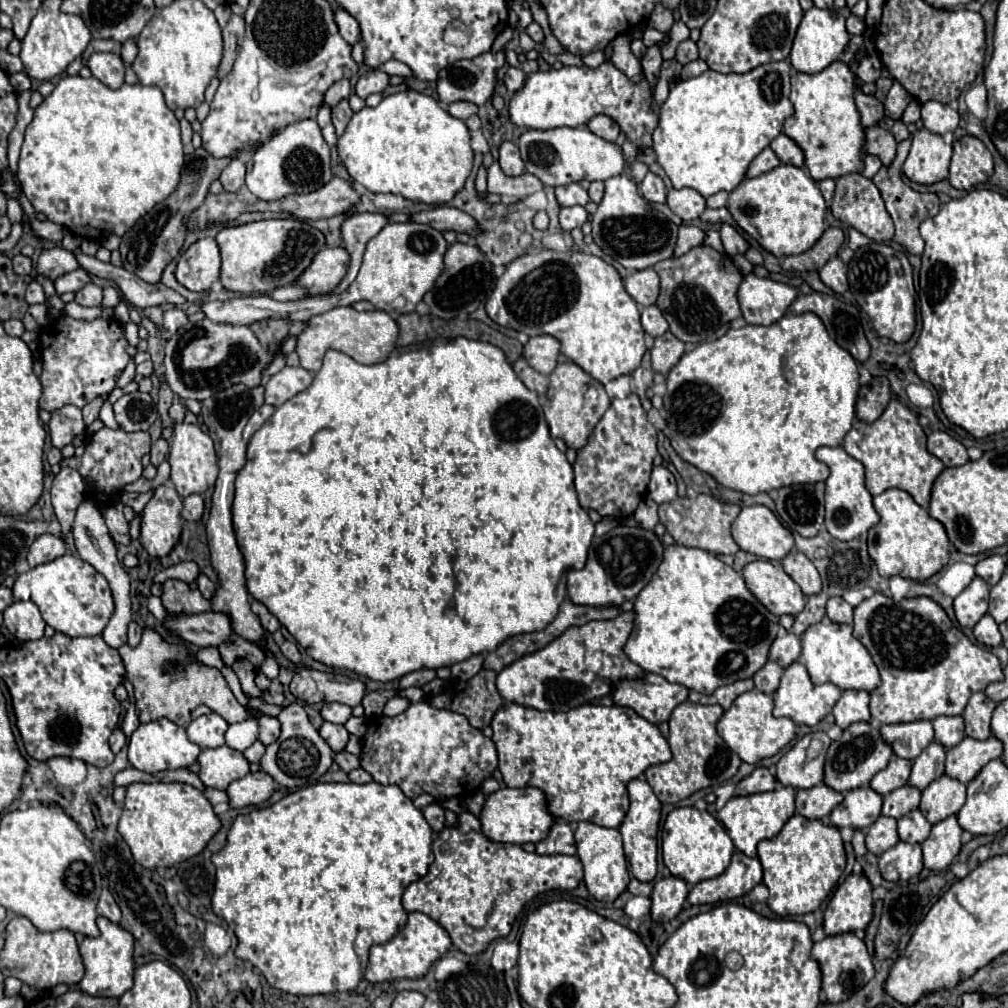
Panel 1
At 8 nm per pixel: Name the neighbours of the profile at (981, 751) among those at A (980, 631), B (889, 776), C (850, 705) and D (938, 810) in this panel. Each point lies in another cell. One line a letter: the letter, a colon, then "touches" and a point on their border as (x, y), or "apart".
A: apart
B: apart
C: apart
D: touches (954, 778)

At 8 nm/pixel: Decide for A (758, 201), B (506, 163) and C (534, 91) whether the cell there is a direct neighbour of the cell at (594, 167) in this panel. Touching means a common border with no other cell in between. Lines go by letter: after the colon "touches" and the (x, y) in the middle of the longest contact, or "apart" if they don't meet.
A: apart
B: touches (520, 157)
C: touches (554, 128)

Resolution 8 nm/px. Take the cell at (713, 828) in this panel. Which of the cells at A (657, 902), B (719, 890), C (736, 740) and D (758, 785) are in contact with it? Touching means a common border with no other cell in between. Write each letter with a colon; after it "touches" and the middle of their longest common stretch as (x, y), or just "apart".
A: touches (680, 878)
B: touches (719, 874)
C: apart
D: apart

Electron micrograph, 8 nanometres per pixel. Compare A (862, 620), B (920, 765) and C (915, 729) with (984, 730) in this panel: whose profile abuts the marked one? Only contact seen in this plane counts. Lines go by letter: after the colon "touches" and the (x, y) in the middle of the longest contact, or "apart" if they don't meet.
A: touches (968, 700)
B: apart
C: apart

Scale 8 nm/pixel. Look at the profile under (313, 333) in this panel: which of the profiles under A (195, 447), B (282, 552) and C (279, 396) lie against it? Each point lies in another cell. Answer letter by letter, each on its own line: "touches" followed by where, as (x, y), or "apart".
A: apart
B: touches (352, 358)
C: touches (306, 369)

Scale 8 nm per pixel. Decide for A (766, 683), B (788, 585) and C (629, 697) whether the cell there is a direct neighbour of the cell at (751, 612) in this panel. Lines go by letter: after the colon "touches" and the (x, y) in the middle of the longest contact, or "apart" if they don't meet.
A: touches (759, 668)
B: touches (756, 597)
C: touches (668, 680)

